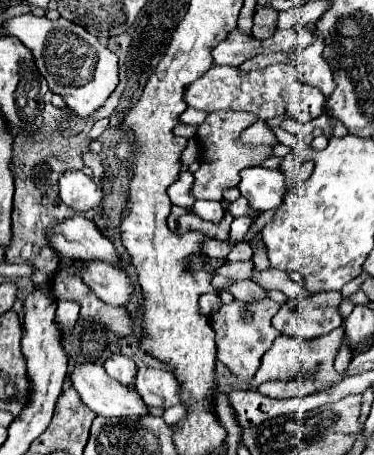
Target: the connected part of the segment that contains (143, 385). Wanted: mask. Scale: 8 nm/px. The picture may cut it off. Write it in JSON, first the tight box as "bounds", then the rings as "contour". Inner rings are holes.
{"bounds":[135,366,179,408],"contour":[[[137,366],[135,388],[137,388],[137,392],[141,394],[141,400],[145,400],[147,406],[167,408],[167,406],[179,404],[177,380],[167,370]]]}

